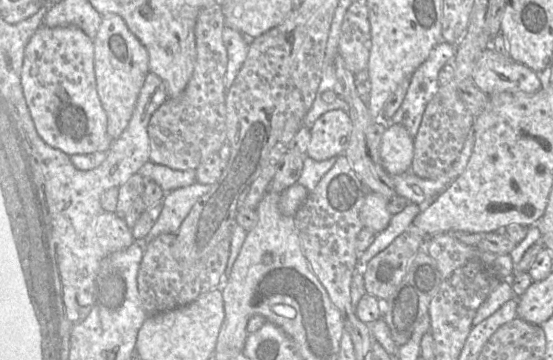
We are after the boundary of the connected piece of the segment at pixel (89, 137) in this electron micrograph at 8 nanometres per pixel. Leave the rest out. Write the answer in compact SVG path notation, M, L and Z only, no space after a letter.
M39 27L25 47L21 85L36 131L48 146L69 157L109 151L114 140L107 133L107 115L97 93L93 41L80 28Z

